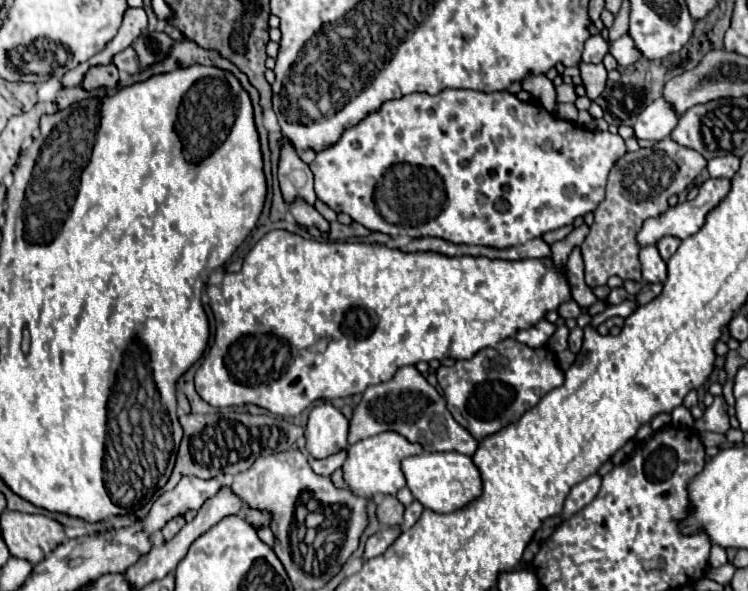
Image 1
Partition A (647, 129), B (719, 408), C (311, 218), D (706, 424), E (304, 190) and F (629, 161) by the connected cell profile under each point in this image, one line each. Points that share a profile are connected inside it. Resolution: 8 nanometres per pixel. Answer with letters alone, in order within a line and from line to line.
A
B D
C
E
F

